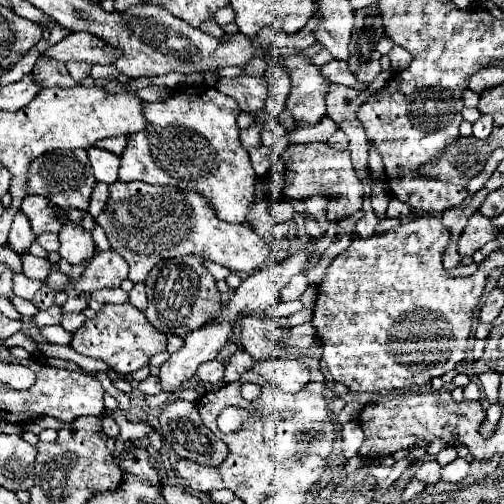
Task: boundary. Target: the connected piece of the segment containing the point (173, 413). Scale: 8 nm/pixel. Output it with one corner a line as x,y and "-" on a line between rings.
177,399
177,401
173,401
173,403
169,403
165,407
165,411
161,413
159,421
161,421
161,429
163,429
165,441
171,443
171,447
177,451
179,457
191,459
191,461
195,461
199,465
209,465
209,467
217,467
217,465
221,465
227,459
227,455
229,455
227,445
221,439
217,439
209,427
205,427
205,423
199,417
197,403
191,403
191,401
185,401
185,399

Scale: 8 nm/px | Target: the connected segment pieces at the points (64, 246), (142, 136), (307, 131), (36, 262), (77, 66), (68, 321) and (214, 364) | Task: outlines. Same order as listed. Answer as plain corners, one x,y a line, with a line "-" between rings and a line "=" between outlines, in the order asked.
65,225
59,231
59,241
61,241
59,255
71,265
81,263
83,259
91,257
91,253
95,251
93,237
83,229
77,229
77,225
=
199,85
175,89
159,103
145,101
143,109
149,109
149,125
127,137
119,181
145,181
195,191
209,201
221,221
247,223
257,175
239,141
239,105
215,87
=
325,117
319,125
315,127
303,127
299,131
291,131
287,133
291,143
305,143
305,141
325,141
329,139
333,133
337,131
337,123
329,117
=
25,255
23,259
23,275
35,281
45,281
47,275
51,273
51,263
45,257
35,257
35,255
=
69,61
67,63
67,71
75,81
83,81
85,77
91,75
91,65
89,63
77,63
77,61
=
77,311
77,313
67,313
63,317
63,321
61,321
61,327
65,327
71,333
75,333
75,329
79,329
83,323
85,323
85,315
81,311
=
213,359
213,361
207,361
205,365
199,365
197,377
199,377
201,383
209,385
209,383
221,381
221,379
223,379
223,371
225,371
225,365
219,363
217,359

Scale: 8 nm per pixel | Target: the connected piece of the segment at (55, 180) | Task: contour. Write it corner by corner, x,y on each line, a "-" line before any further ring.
73,149
73,151
53,151
37,157
27,173
27,193
29,195
43,195
45,199
53,201
53,205
59,207
75,207
75,209
87,209
89,197
95,185
95,177
91,171
91,163
85,149

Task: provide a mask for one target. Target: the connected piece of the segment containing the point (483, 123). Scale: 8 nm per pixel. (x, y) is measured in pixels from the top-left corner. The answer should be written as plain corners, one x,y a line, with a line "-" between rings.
481,115
481,117
473,123
473,137
485,139
490,135
493,128
493,117
491,115

